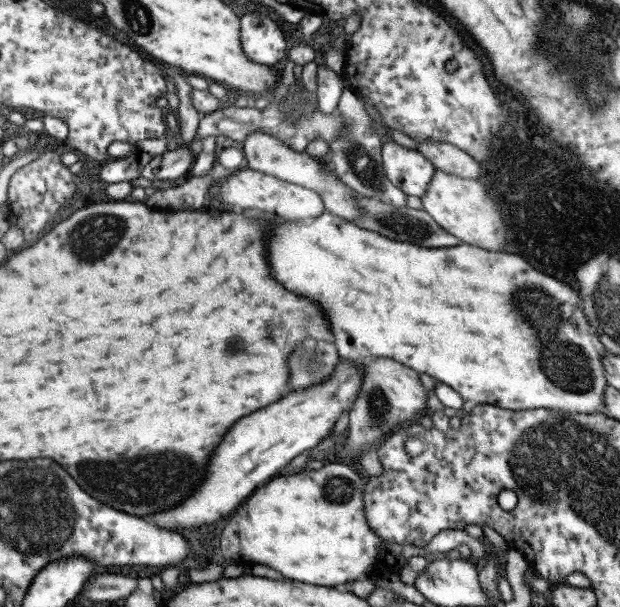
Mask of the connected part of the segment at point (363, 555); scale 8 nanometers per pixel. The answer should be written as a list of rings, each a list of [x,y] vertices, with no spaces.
[[[334,462],[324,465],[320,470],[304,469],[298,473],[285,471],[275,475],[255,488],[249,494],[250,498],[231,513],[220,534],[222,556],[228,560],[264,564],[278,570],[286,578],[318,586],[352,582],[362,574],[370,574],[370,568],[375,569],[376,576],[380,576],[386,569],[382,561],[384,557],[378,556],[378,547],[382,542],[387,542],[370,530],[366,520],[363,499],[365,484],[366,480],[354,470]]]

